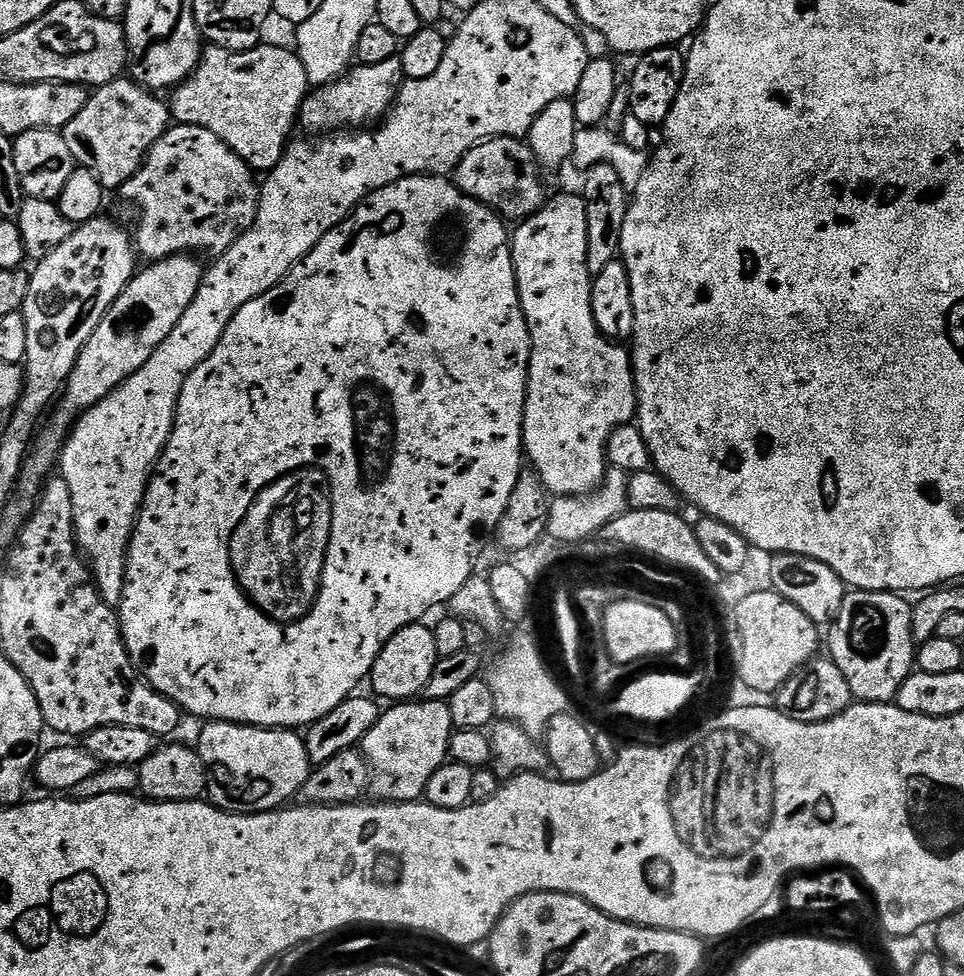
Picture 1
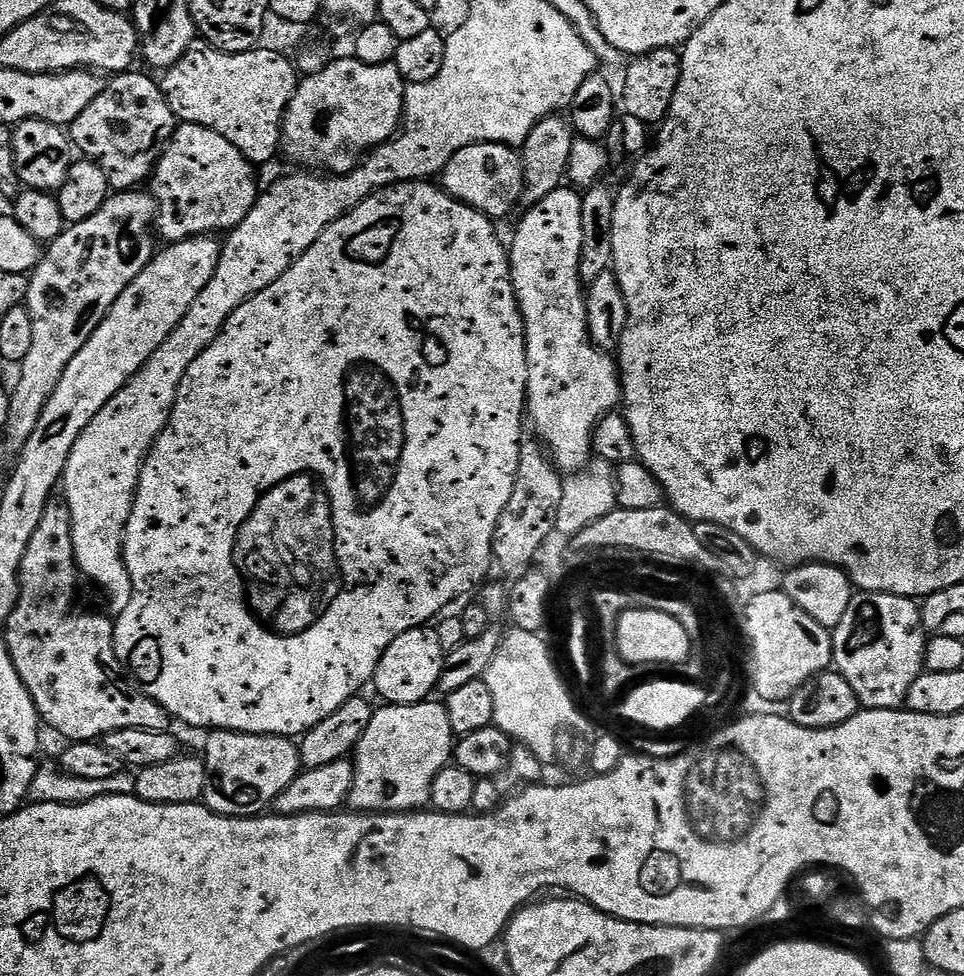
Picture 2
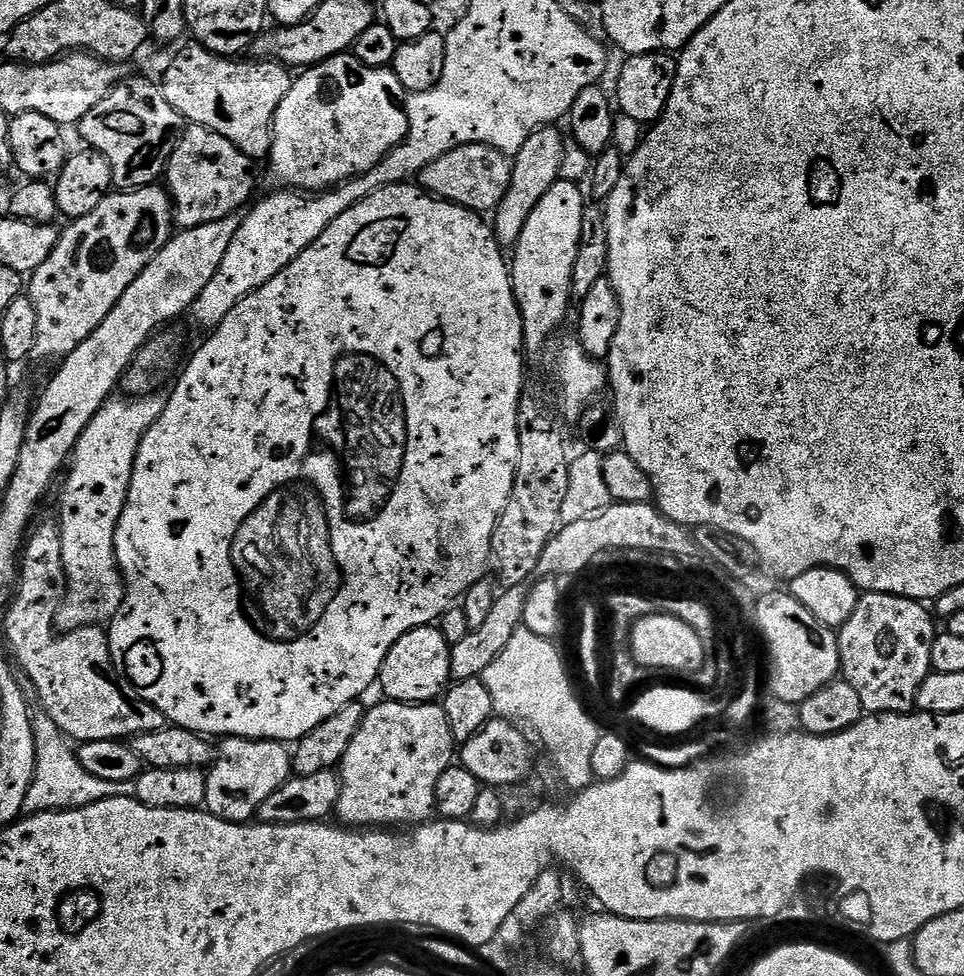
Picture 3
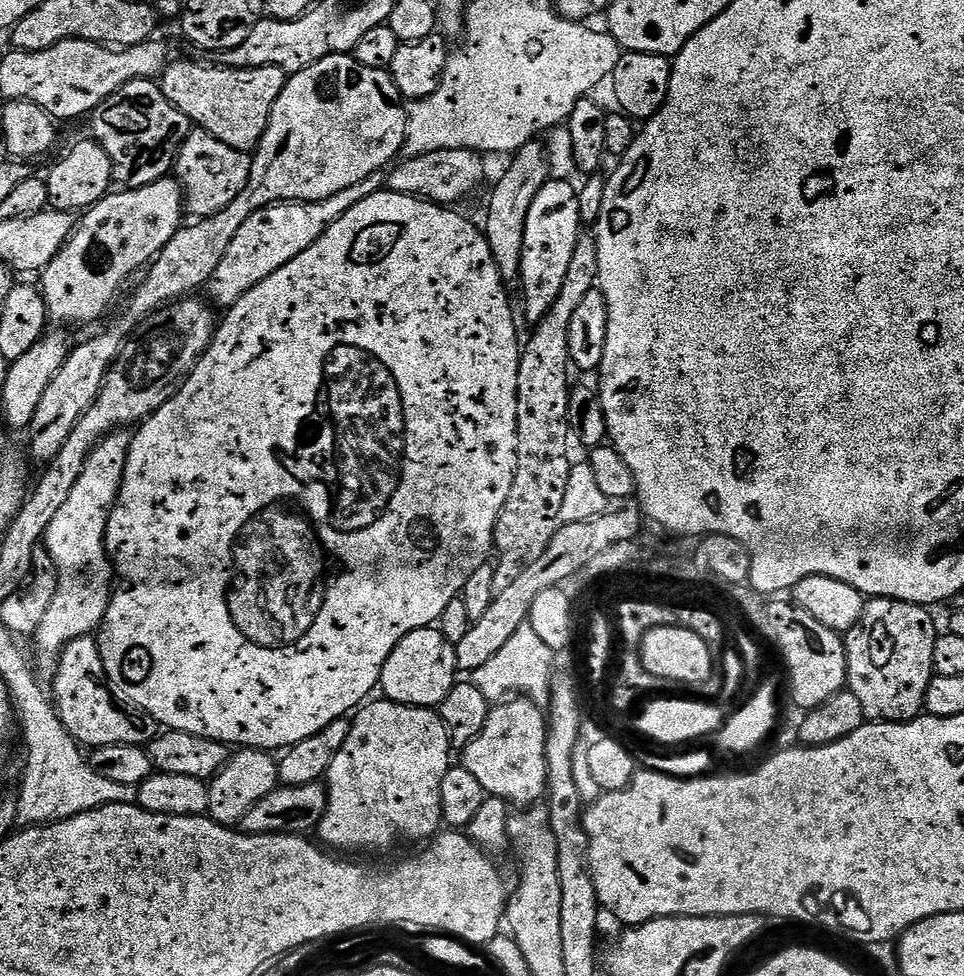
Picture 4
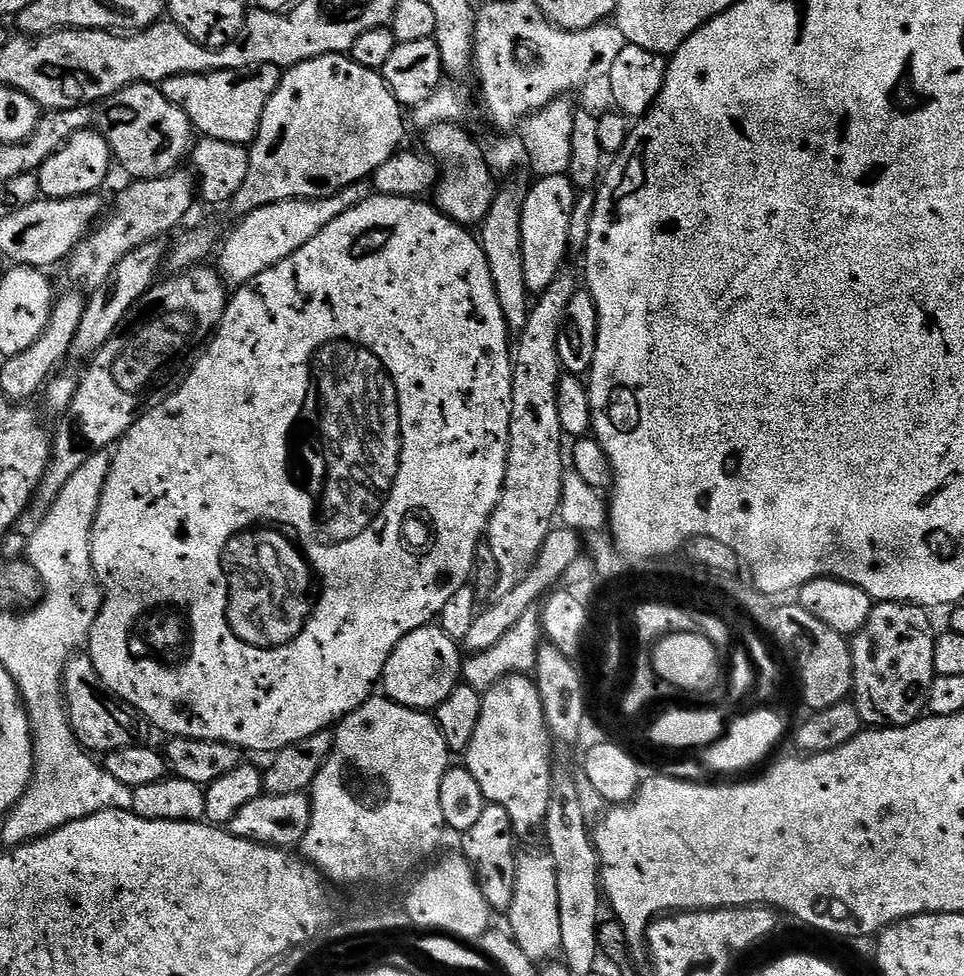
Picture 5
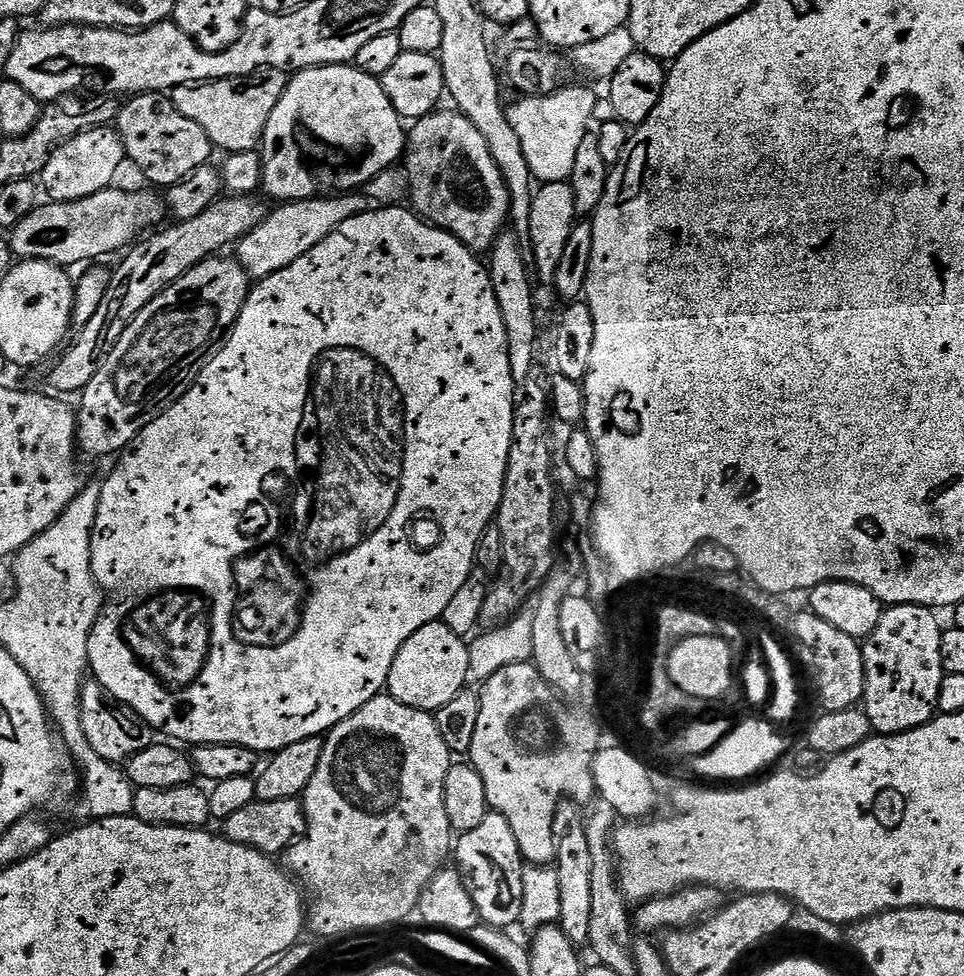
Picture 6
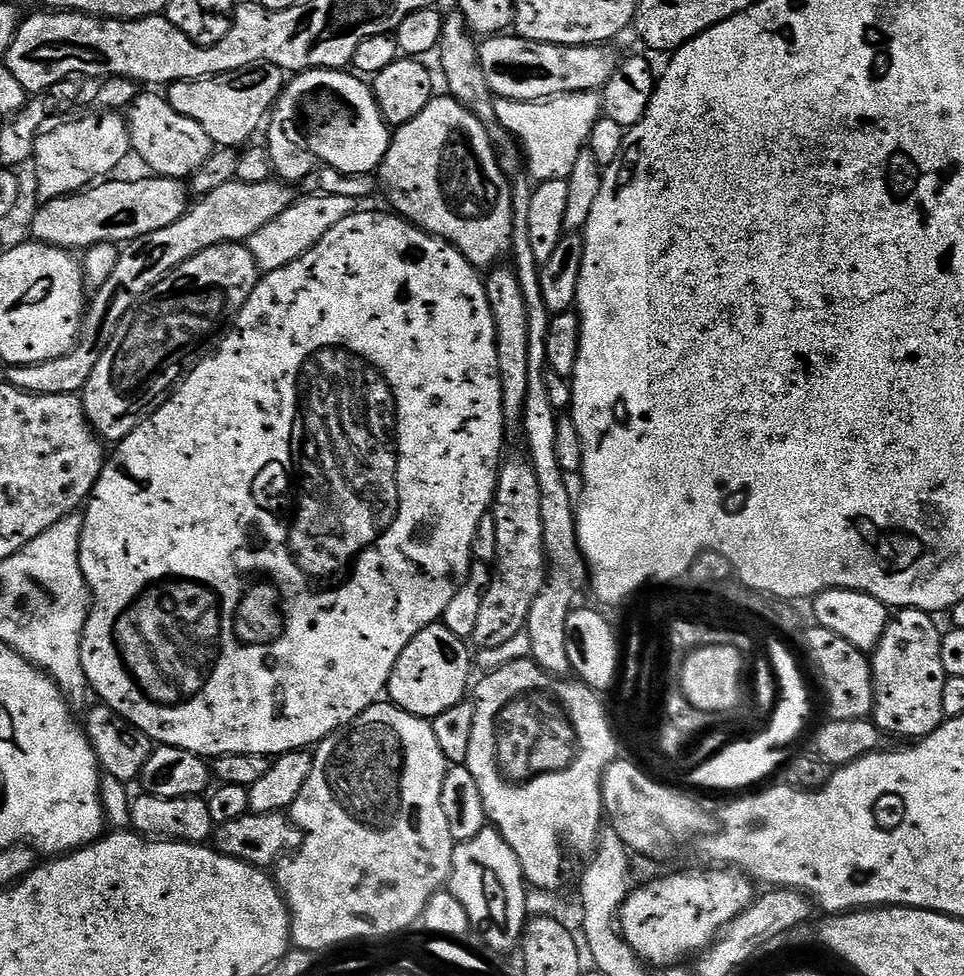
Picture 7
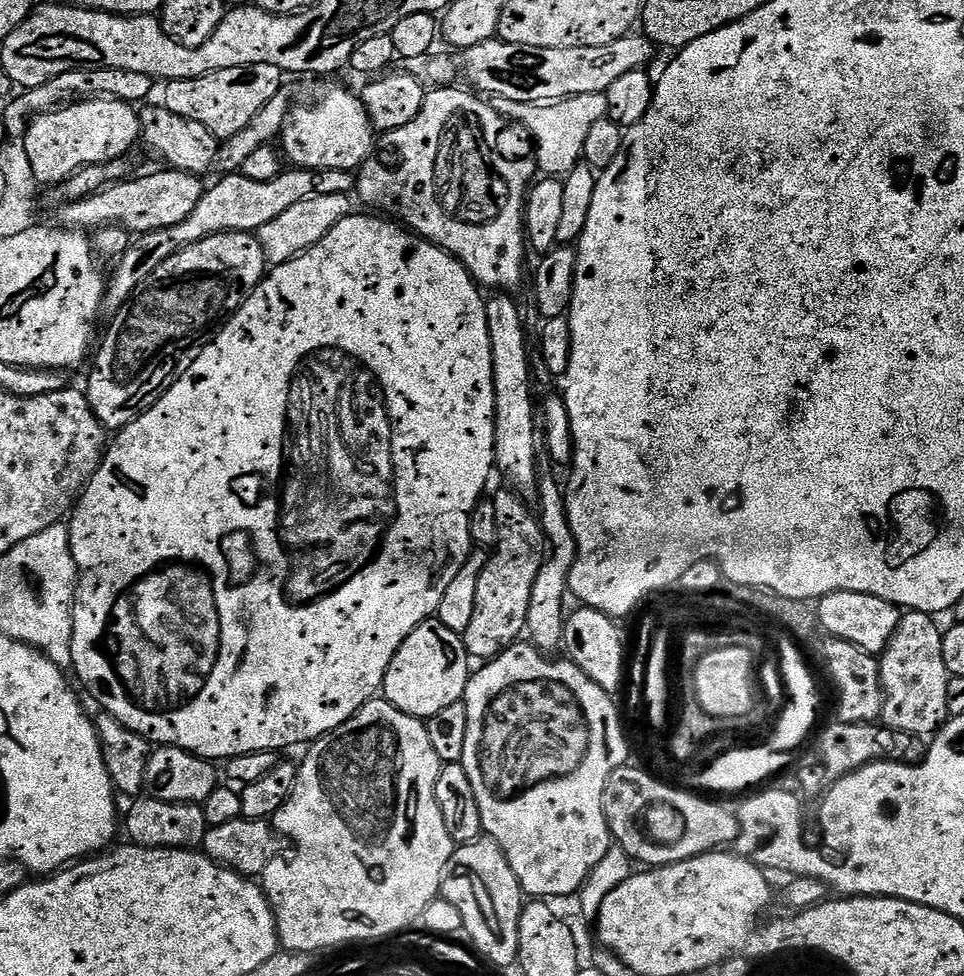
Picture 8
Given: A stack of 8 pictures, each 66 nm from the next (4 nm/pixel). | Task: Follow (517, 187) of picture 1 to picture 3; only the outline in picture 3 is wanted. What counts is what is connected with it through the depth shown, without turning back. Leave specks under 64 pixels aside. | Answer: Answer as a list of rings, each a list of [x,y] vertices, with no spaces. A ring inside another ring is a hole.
[[[467,144],[458,146],[442,154],[442,158],[430,162],[430,166],[421,170],[418,184],[425,192],[432,193],[439,200],[448,200],[451,204],[468,208],[472,212],[492,214],[502,202],[502,198],[506,198],[511,173],[512,160],[505,153],[489,144]]]

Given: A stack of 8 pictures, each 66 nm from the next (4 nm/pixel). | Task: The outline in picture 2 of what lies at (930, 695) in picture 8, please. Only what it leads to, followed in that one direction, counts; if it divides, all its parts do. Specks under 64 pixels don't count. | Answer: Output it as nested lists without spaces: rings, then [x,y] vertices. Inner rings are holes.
[[[857,591],[850,598],[850,606],[846,606],[846,614],[838,626],[831,629],[832,662],[835,671],[840,673],[846,682],[850,682],[850,690],[860,699],[864,708],[899,708],[903,709],[908,702],[910,686],[923,672],[924,651],[929,637],[924,631],[924,623],[920,617],[920,604],[906,596],[895,596],[889,592]]]

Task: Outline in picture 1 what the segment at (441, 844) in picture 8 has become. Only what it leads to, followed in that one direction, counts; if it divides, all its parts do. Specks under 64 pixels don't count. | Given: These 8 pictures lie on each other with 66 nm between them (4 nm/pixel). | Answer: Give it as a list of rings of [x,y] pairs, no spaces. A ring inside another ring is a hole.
[[[420,698],[415,702],[396,702],[388,708],[385,707],[378,722],[374,722],[362,741],[362,751],[368,760],[367,795],[376,802],[410,804],[419,801],[423,797],[426,782],[430,780],[430,774],[434,774],[434,770],[438,770],[438,766],[442,766],[449,759],[448,747],[453,731],[450,710],[443,700]]]

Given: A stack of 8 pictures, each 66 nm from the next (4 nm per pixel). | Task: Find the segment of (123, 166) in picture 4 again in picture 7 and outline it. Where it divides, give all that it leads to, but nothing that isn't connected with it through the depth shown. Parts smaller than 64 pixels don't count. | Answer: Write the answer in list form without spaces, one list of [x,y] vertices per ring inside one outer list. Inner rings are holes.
[[[148,90],[137,96],[126,110],[131,151],[140,155],[149,173],[183,181],[211,160],[214,151],[212,139],[206,130],[202,130],[202,126],[198,126],[198,122],[194,122],[194,118],[178,114],[178,110],[174,110],[174,106],[170,106],[163,95],[155,96],[152,92],[155,91]]]

